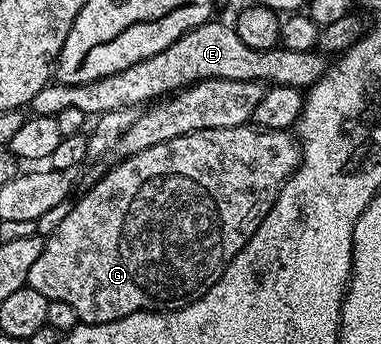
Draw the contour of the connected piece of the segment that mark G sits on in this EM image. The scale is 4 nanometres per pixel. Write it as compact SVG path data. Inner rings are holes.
M244 125L225 129L201 129L173 141L161 141L153 149L145 149L136 155L128 155L118 160L119 164L108 175L103 175L79 200L74 200L69 209L69 217L52 235L46 236L41 257L29 269L27 286L37 289L41 297L49 301L65 301L77 312L80 323L108 323L121 317L129 317L138 311L176 311L197 301L225 273L233 257L257 233L263 218L270 213L285 181L299 168L303 159L303 148L291 131L265 131L262 127Z

